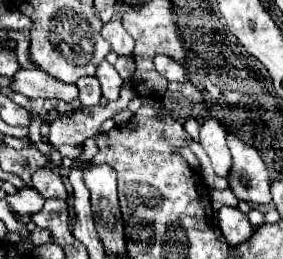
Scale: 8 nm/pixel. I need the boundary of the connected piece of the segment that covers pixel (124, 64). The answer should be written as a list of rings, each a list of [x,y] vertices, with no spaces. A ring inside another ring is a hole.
[[[121,56],[121,58],[117,58],[115,68],[119,70],[119,76],[121,76],[125,82],[129,82],[129,80],[131,80],[131,74],[133,74],[133,70],[135,70],[135,62],[133,62],[131,56],[129,56],[129,58]]]

